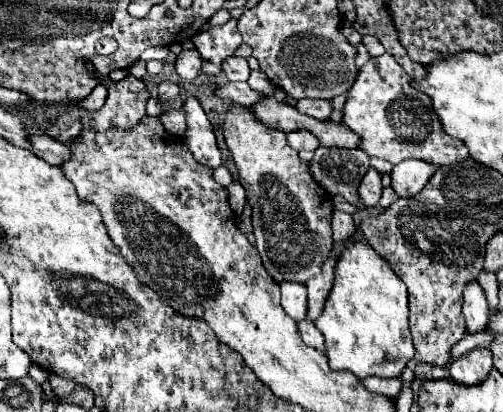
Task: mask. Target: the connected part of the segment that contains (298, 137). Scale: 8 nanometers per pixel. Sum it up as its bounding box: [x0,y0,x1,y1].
[287,130,319,150]

